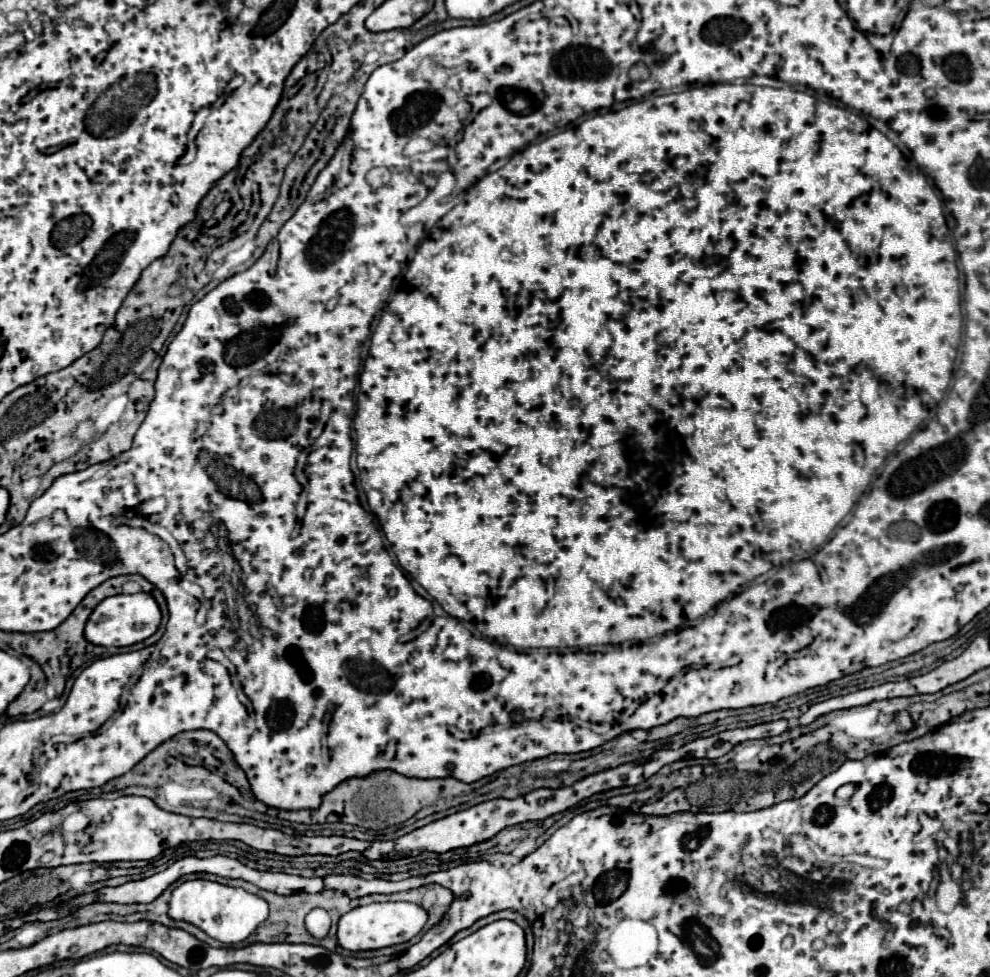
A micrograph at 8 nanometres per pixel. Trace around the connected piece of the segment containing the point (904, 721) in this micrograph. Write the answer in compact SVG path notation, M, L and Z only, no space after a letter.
M899 710L893 720L897 722L897 732L909 732L915 728L915 722L913 722L909 710Z

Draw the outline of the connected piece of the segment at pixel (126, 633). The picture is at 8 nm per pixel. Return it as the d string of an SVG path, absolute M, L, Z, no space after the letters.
M147 592L115 594L95 606L85 626L85 638L91 644L99 646L131 646L149 638L157 630L159 622L161 622L161 610L151 594Z

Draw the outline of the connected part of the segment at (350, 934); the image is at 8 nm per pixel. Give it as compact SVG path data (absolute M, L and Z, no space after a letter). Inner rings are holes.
M383 902L383 904L369 904L353 908L351 912L343 914L337 922L337 940L339 946L345 950L377 950L401 942L409 942L417 936L427 922L427 912L411 902Z

